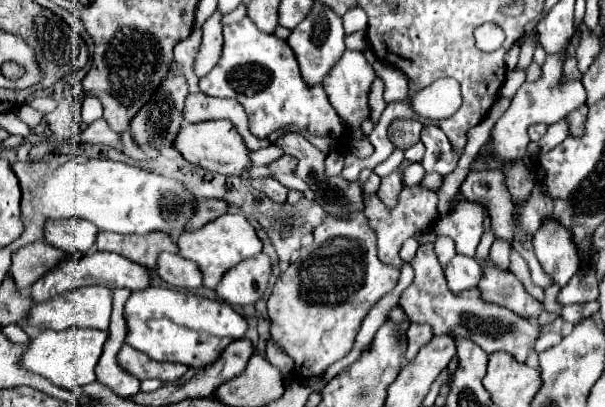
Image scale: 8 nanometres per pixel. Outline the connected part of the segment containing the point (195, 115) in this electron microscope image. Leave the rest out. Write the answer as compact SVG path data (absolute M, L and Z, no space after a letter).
M200 91L200 93L186 97L182 113L184 113L184 121L188 121L188 123L210 121L210 119L228 119L236 127L236 131L242 135L244 145L250 151L258 151L258 149L270 145L270 141L262 141L248 131L246 113L244 113L242 105L238 105L238 101L234 101L234 99L210 97Z

